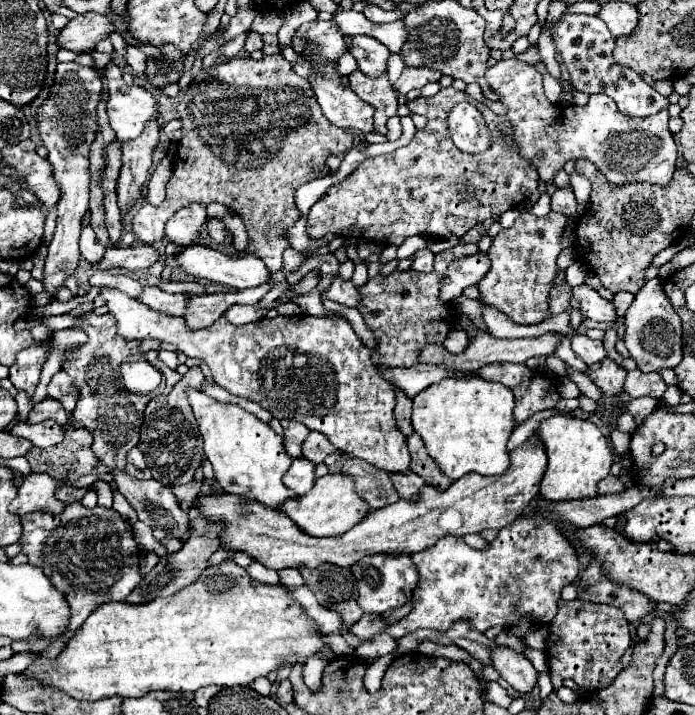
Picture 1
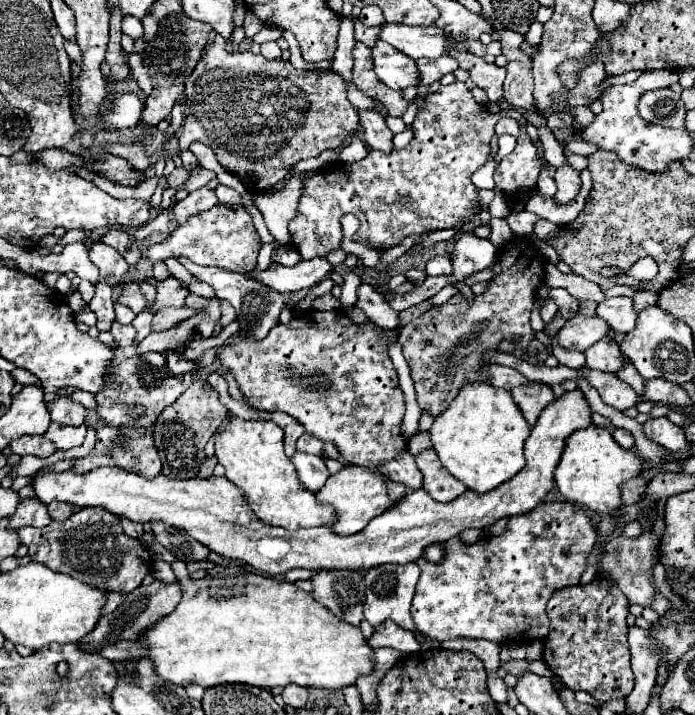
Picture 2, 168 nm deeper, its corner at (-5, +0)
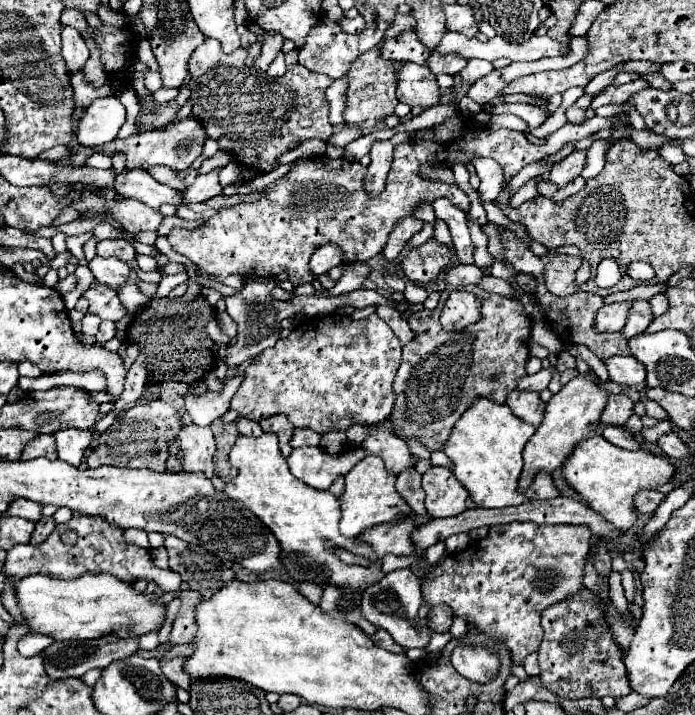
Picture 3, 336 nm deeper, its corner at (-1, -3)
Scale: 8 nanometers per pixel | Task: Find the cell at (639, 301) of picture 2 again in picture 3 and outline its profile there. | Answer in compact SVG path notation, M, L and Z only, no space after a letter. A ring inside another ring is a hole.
M666 294L652 296L650 298L650 304L652 304L652 310L654 310L656 316L660 316L660 314L664 314L668 310L668 298L666 298Z

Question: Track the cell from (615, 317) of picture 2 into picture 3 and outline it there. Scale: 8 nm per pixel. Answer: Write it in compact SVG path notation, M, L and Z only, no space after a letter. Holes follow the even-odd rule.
M640 300L640 302L634 304L634 310L630 310L630 318L628 318L628 322L626 322L622 334L624 334L626 338L632 338L632 336L644 332L644 330L652 324L652 320L654 320L654 314L652 314L650 304Z

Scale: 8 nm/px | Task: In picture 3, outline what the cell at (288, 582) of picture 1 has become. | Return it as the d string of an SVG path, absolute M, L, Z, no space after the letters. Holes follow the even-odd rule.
M304 582L304 584L300 584L300 588L298 588L310 602L314 602L314 604L318 604L320 602L320 598L322 598L322 588L320 586L316 586L316 584L310 584L310 582Z

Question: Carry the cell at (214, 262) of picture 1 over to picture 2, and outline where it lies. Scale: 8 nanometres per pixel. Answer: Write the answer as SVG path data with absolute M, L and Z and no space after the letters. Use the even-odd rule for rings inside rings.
M314 257L310 261L300 261L294 267L282 267L278 263L270 263L264 271L250 271L248 277L260 281L262 285L288 293L288 291L302 291L314 287L332 271L332 265L324 257Z

